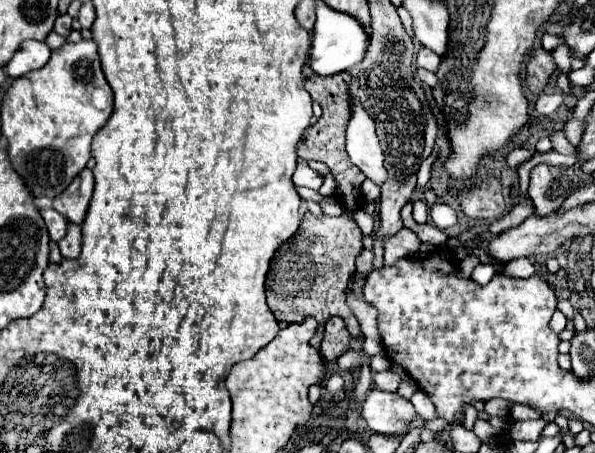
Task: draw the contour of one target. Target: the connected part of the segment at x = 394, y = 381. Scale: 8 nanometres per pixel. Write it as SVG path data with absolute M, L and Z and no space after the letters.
M382 371L382 373L374 375L374 385L380 391L396 391L400 387L400 383L402 383L402 379L392 371Z

